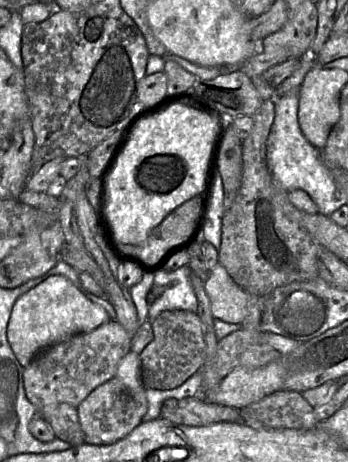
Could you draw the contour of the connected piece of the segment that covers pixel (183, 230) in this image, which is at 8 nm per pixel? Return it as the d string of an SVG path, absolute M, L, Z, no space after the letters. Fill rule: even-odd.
M198 196L187 200L154 227L144 242L139 245L121 245L118 256L139 260L149 268L156 267L170 251L179 247L189 236L199 207Z

